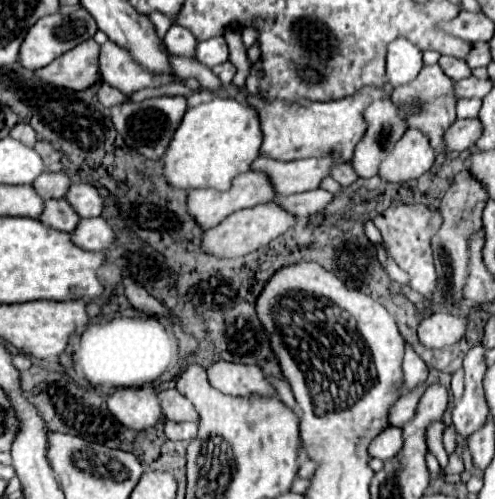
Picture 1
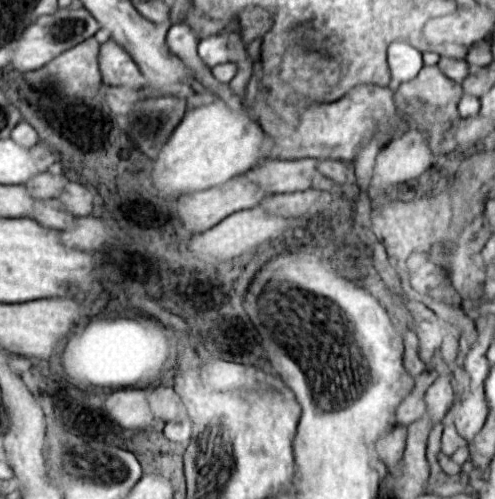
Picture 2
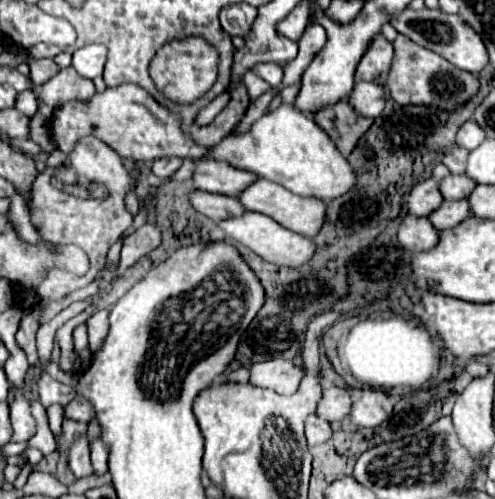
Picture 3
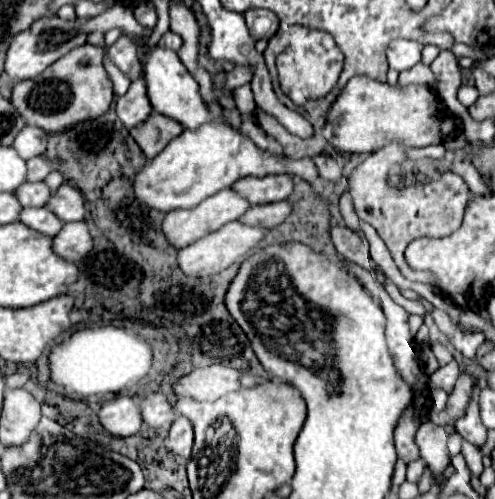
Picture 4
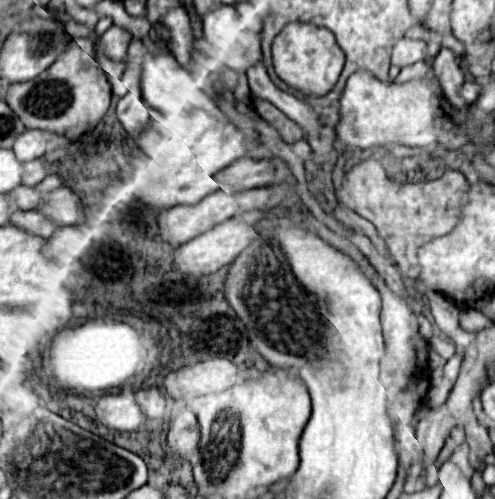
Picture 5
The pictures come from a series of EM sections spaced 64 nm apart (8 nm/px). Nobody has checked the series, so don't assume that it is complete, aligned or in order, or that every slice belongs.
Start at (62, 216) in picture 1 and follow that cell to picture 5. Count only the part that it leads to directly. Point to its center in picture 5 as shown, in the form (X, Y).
(32, 222)

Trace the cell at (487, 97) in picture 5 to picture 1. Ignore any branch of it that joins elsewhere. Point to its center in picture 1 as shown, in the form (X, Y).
(464, 134)

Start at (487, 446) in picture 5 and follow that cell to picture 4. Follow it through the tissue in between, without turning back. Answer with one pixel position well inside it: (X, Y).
(470, 427)

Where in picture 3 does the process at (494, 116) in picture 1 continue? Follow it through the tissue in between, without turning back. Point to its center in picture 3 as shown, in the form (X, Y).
(0, 98)

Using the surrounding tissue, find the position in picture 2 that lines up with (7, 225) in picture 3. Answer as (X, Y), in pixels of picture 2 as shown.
(487, 225)

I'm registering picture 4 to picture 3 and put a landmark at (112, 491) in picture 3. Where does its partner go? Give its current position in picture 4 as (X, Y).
(385, 498)

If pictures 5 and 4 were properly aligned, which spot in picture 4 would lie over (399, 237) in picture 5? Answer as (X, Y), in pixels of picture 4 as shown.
(398, 239)

